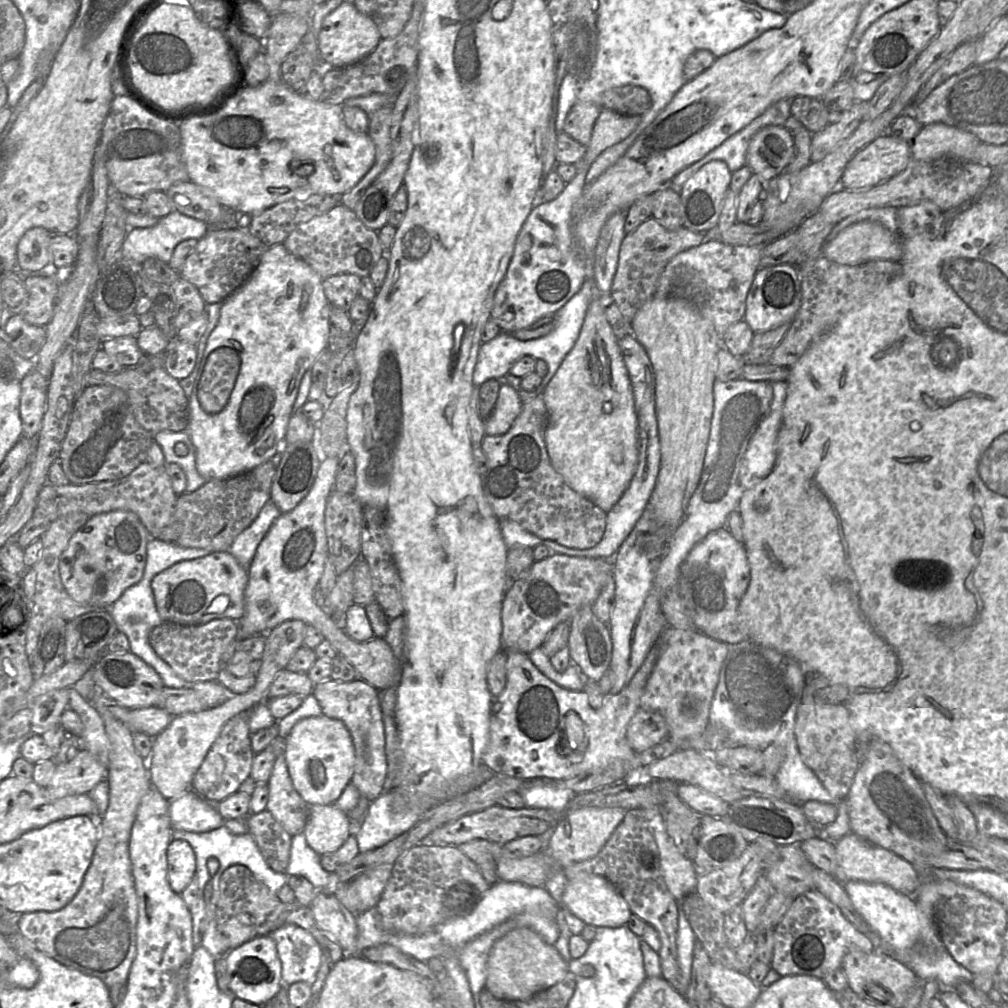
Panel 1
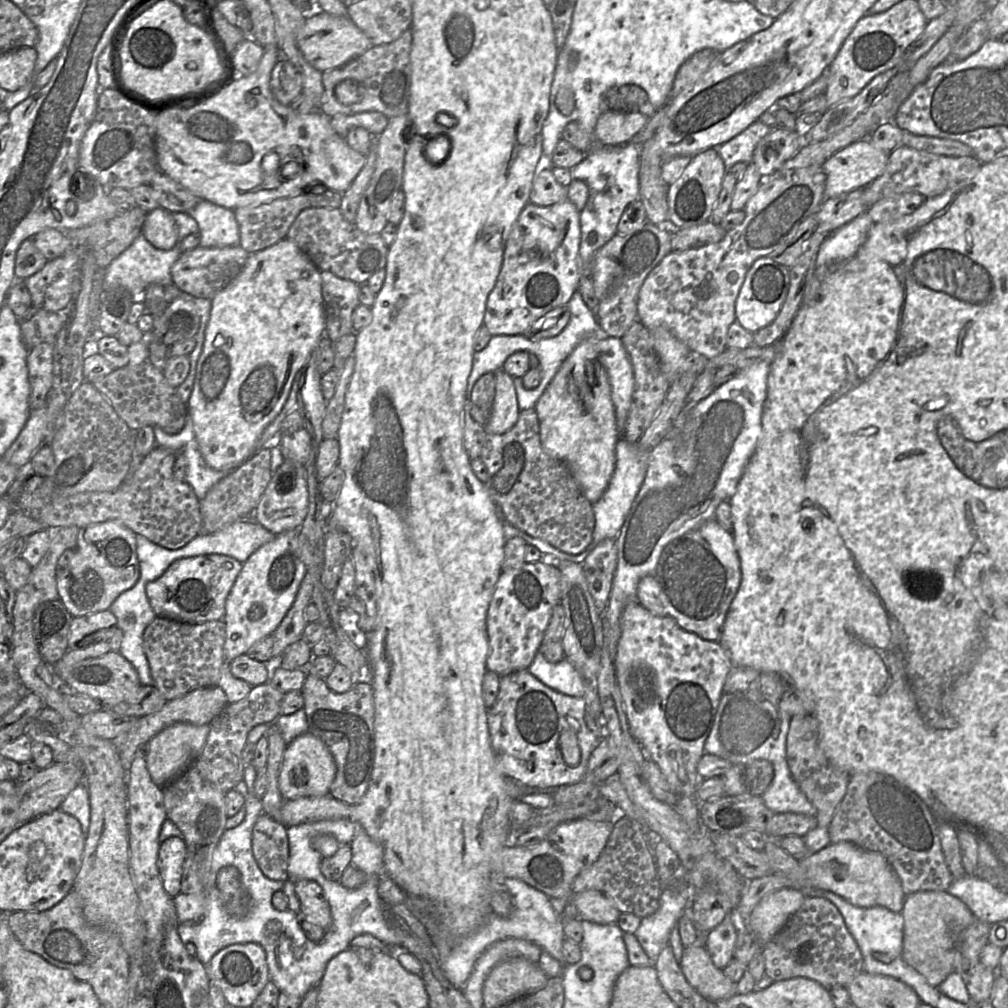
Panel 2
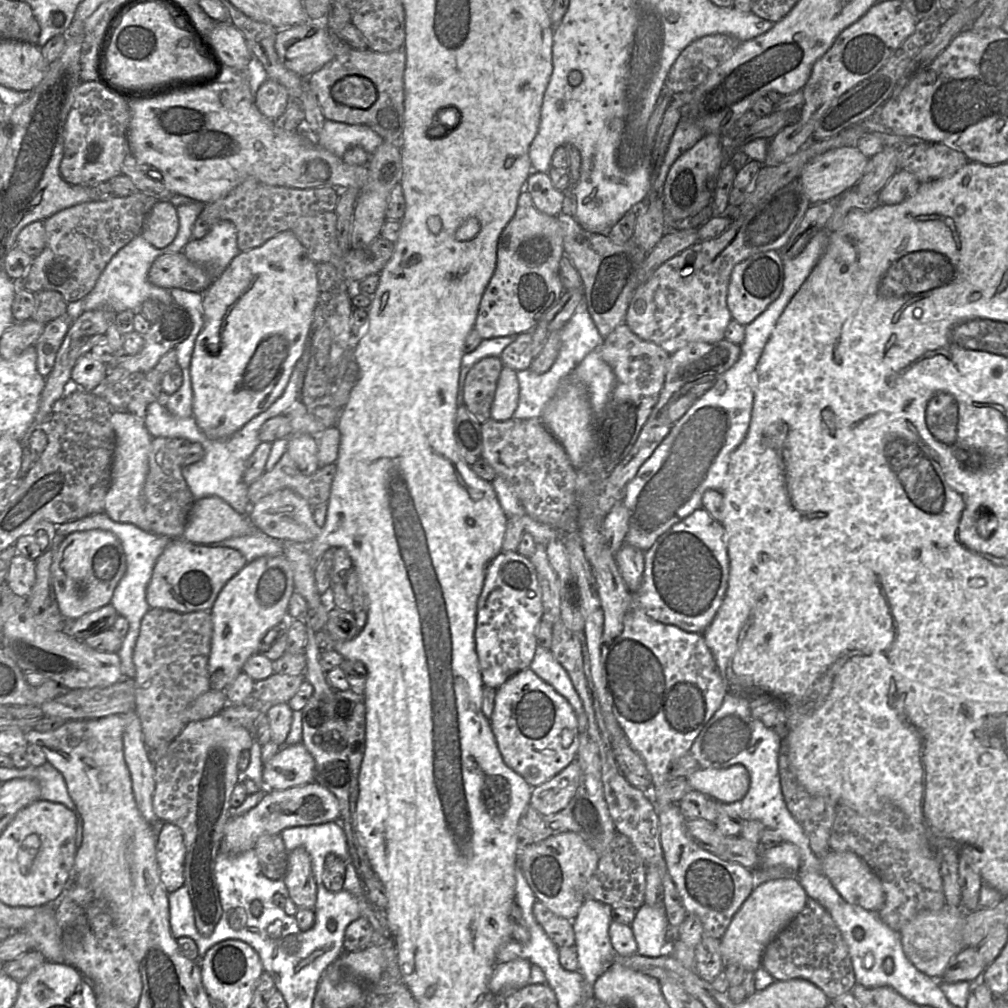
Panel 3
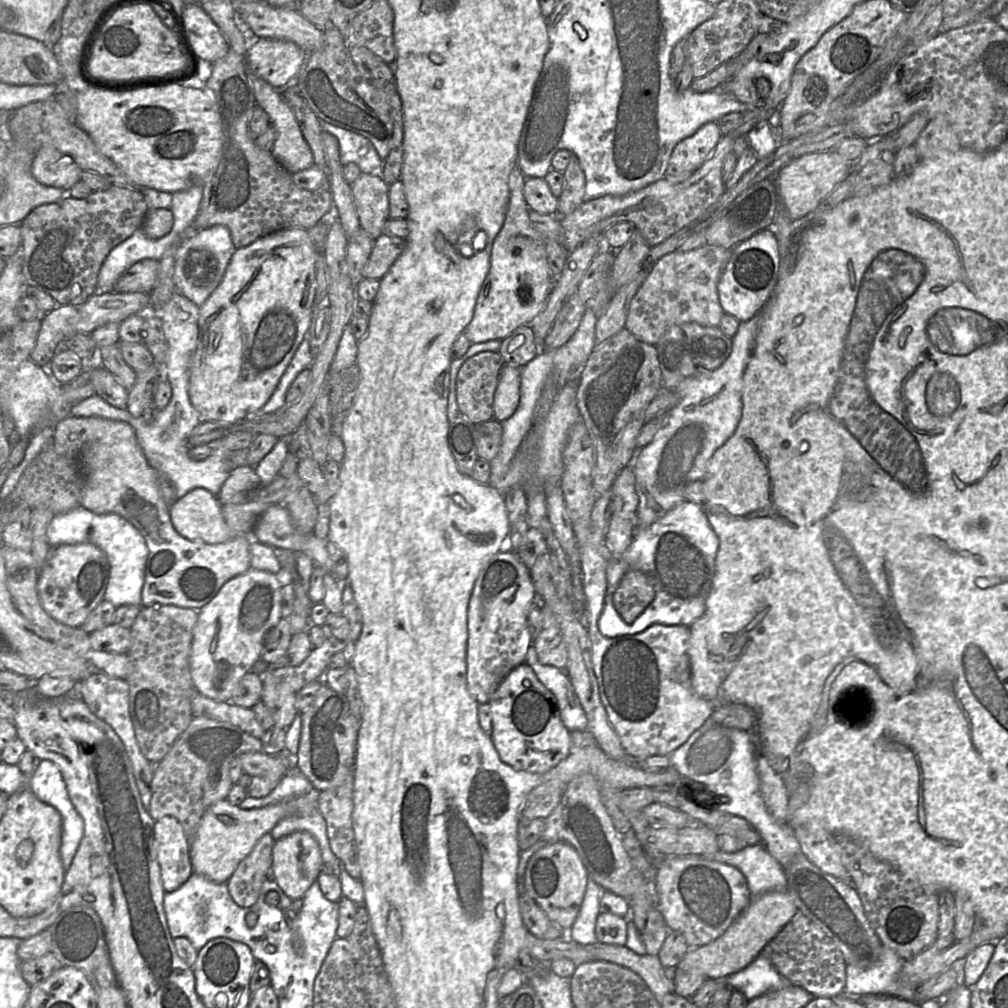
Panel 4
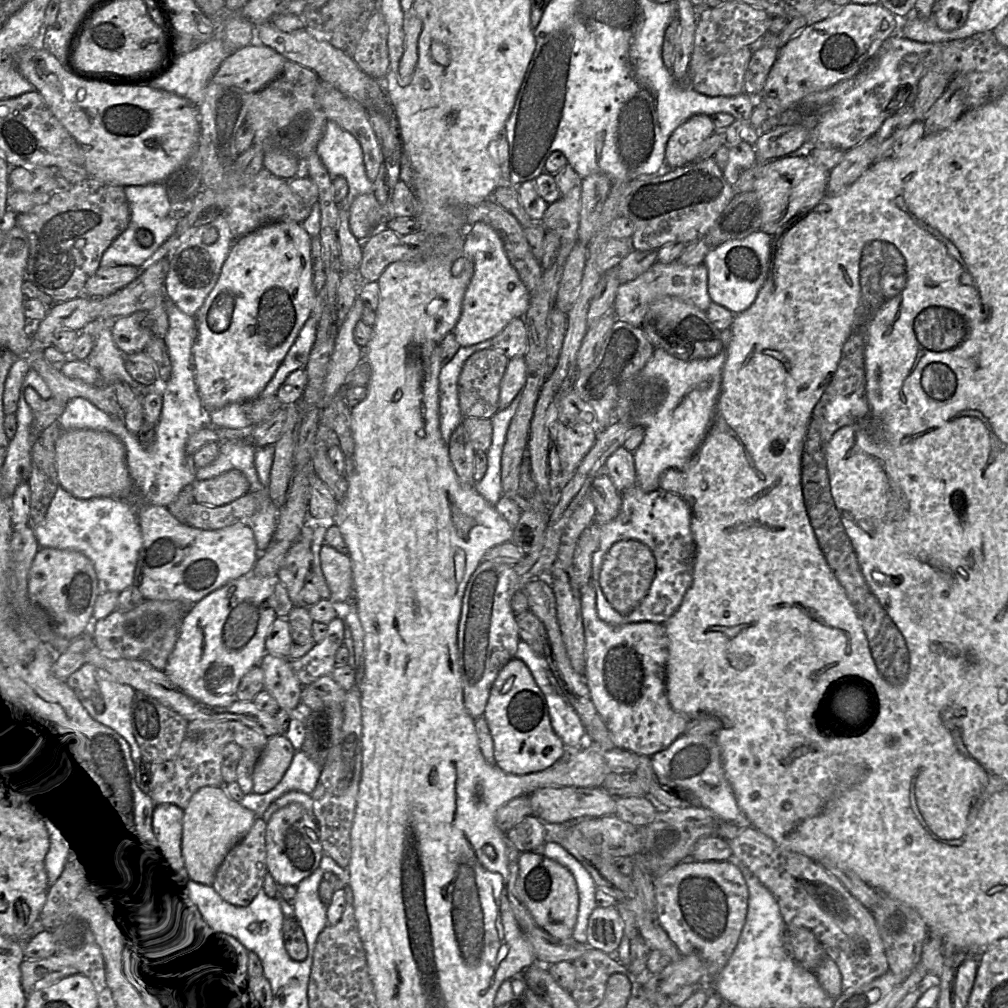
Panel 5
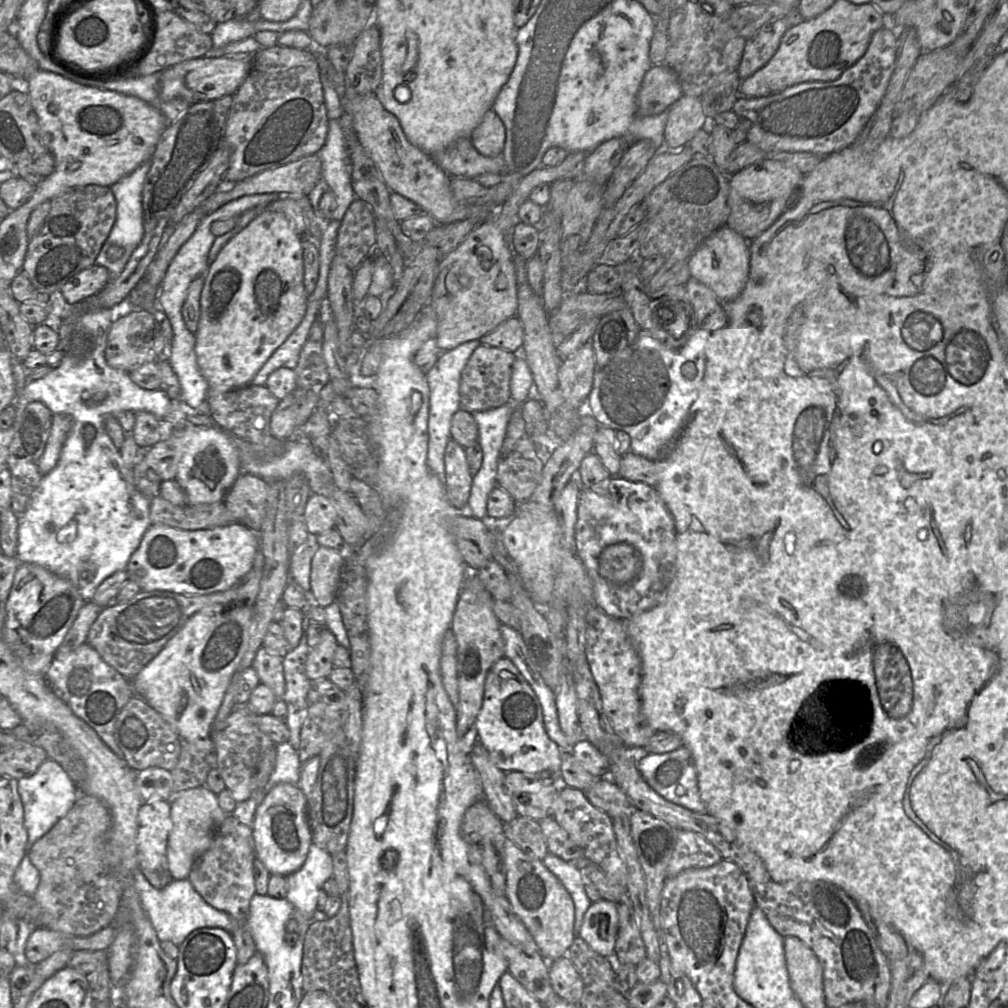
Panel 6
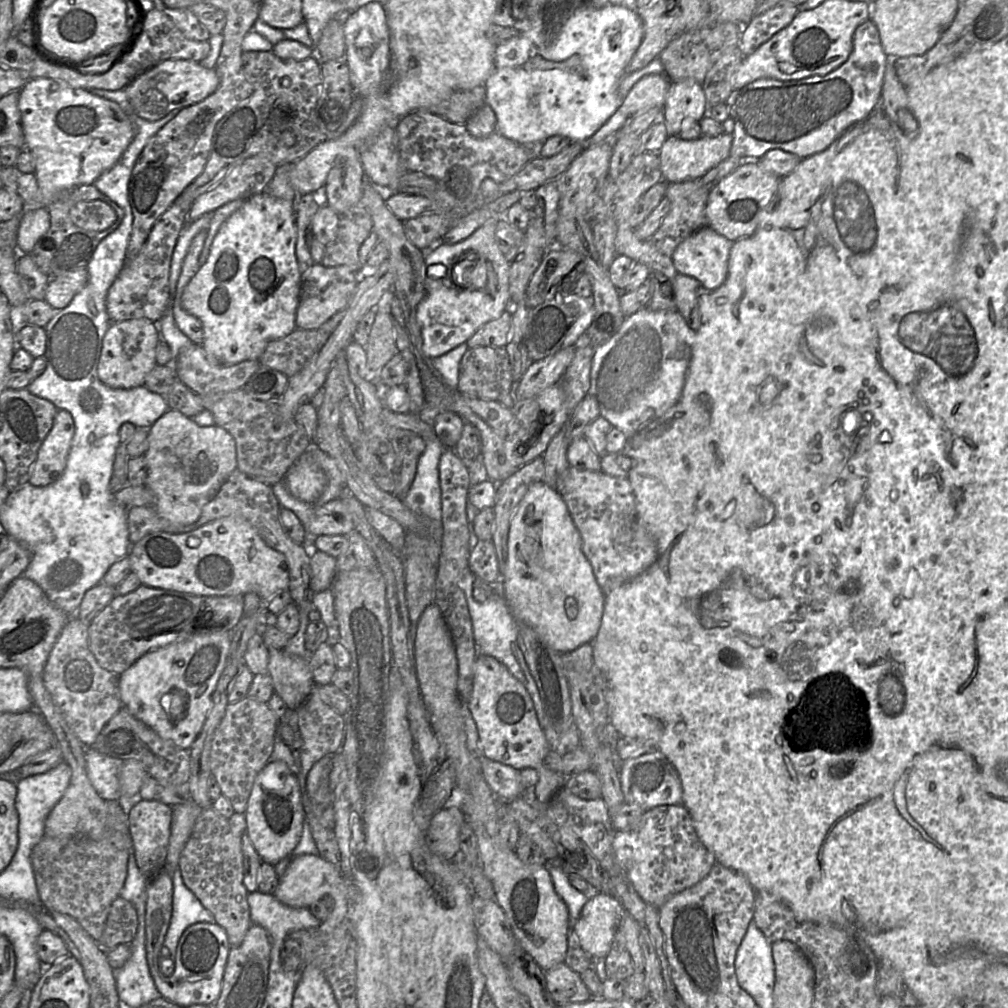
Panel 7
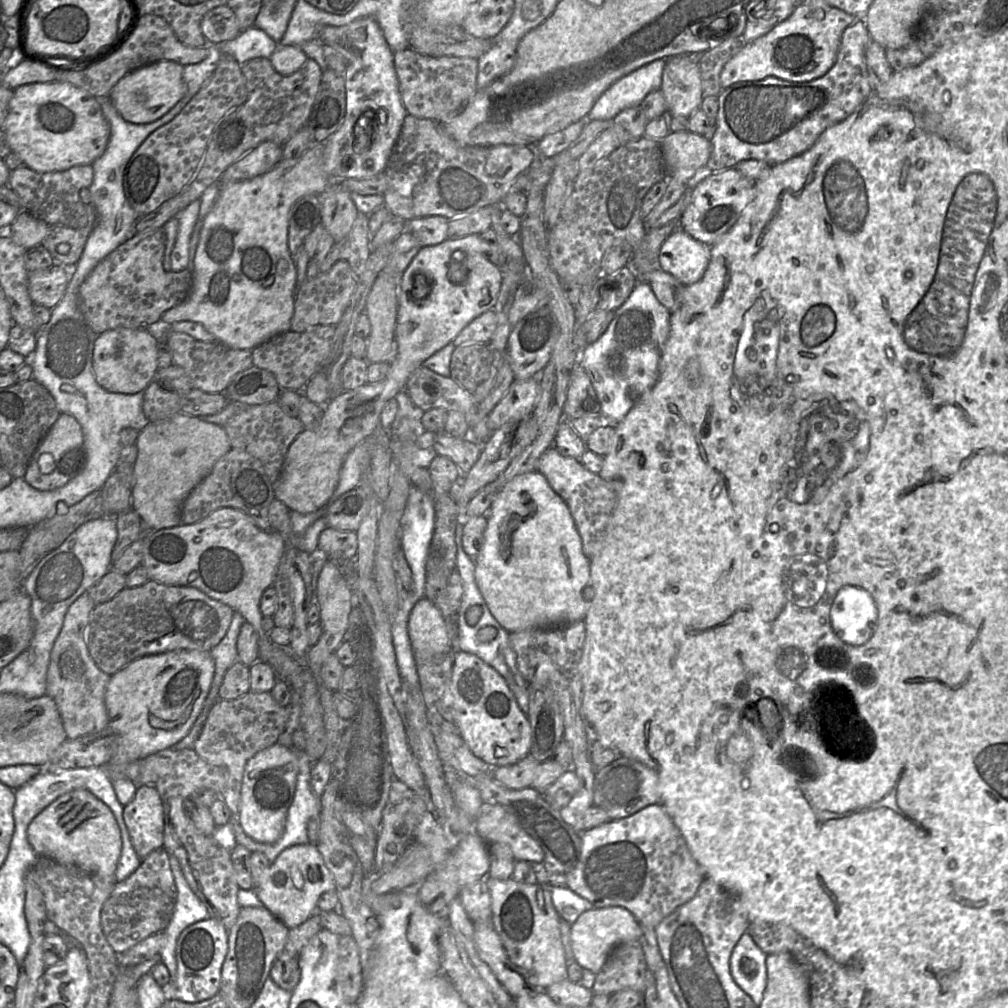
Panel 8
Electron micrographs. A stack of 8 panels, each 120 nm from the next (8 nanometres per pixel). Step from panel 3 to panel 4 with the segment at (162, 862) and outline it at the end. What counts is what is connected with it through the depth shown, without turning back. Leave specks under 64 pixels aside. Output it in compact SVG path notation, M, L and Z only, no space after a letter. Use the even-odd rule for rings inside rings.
M165 816L154 824L157 859L166 892L179 889L192 875L190 840L179 821Z

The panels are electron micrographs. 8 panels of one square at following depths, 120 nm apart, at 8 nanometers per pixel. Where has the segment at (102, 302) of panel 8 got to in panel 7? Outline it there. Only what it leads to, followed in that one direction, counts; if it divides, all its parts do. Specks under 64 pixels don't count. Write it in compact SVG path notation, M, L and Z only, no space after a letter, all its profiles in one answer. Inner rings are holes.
M193 201L173 203L156 221L138 255L125 262L106 297L110 323L139 318L159 322L166 309L172 306L169 289L171 258L192 204Z

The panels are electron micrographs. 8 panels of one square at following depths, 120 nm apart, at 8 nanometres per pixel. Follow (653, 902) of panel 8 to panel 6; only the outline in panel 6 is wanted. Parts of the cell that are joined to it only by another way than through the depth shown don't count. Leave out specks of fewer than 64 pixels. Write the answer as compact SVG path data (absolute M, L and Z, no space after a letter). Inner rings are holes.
M679 829L667 866L667 879L691 868L706 868L722 860L720 852L696 832Z

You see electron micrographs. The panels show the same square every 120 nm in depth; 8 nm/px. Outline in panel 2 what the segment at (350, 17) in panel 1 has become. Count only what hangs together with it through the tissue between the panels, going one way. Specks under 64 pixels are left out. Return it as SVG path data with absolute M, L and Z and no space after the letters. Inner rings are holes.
M325 11L310 19L306 19L297 34L297 45L305 60L320 72L343 66L372 46L369 38L348 16L334 16Z

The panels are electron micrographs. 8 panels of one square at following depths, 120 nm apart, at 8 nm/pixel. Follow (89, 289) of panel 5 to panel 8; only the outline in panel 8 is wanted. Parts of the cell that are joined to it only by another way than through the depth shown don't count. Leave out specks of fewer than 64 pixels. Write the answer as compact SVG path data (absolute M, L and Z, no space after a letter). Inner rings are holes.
M52 266L30 272L28 291L33 303L53 309L62 299L71 279L71 268Z

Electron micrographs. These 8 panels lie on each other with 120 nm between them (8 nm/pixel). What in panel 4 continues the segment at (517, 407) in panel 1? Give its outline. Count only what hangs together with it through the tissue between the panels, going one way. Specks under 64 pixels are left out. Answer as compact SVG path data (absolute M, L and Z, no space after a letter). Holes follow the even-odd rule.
M504 364L493 400L493 418L502 422L513 415L520 399L520 368Z

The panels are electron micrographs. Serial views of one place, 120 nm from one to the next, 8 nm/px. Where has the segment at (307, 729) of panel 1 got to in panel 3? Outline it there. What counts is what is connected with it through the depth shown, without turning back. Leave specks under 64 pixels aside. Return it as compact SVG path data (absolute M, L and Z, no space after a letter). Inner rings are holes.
M302 742L282 746L263 766L263 782L268 790L286 790L314 782L315 762Z

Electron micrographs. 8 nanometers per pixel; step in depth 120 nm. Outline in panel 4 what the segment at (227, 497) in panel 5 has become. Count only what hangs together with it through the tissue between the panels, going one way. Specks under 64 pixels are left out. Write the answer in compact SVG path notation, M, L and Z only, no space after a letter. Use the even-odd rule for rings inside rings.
M249 465L234 468L224 481L217 499L221 505L242 503L248 493L261 485L255 468Z

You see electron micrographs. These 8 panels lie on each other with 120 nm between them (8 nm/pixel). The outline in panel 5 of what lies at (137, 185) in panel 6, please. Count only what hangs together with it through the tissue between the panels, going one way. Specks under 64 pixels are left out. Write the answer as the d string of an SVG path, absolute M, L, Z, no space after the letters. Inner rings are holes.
M153 183L141 186L124 187L124 192L130 207L130 222L127 229L121 233L104 252L100 267L135 266L142 268L158 248L175 232L179 220L169 217L171 202L163 183Z

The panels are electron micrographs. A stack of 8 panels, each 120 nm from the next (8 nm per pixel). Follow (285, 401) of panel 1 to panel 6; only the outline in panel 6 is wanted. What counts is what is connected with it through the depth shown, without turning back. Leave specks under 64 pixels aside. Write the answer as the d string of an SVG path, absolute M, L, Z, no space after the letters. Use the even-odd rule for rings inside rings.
M263 209L245 228L236 234L221 249L217 258L212 262L212 264L210 264L204 278L200 297L201 313L198 330L195 334L195 353L197 363L201 374L211 387L217 390L230 390L249 385L254 376L273 352L292 334L295 328L302 321L307 310L308 295L305 290L303 277L304 266L302 241L293 229L290 221L282 212Z

